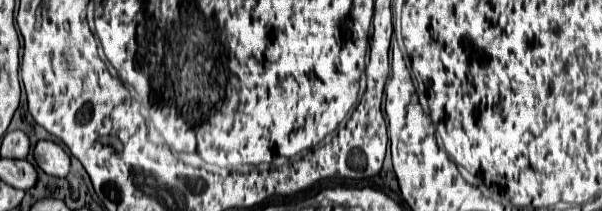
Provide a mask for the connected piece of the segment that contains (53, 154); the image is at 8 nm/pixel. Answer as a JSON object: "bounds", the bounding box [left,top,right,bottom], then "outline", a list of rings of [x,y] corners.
{"bounds":[34,141,70,177],"outline":[[[38,141],[34,147],[34,159],[44,173],[54,177],[66,177],[70,171],[68,153],[54,141]]]}

